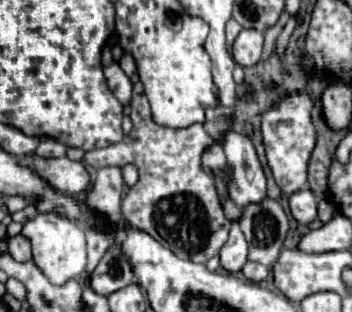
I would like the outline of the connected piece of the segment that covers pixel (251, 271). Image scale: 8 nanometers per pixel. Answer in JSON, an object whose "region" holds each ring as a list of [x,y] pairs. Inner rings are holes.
{"region":[[[247,262],[247,264],[243,266],[243,274],[245,274],[245,278],[249,278],[251,282],[261,282],[261,280],[267,278],[269,270],[267,270],[265,266],[261,266],[259,262]]]}

